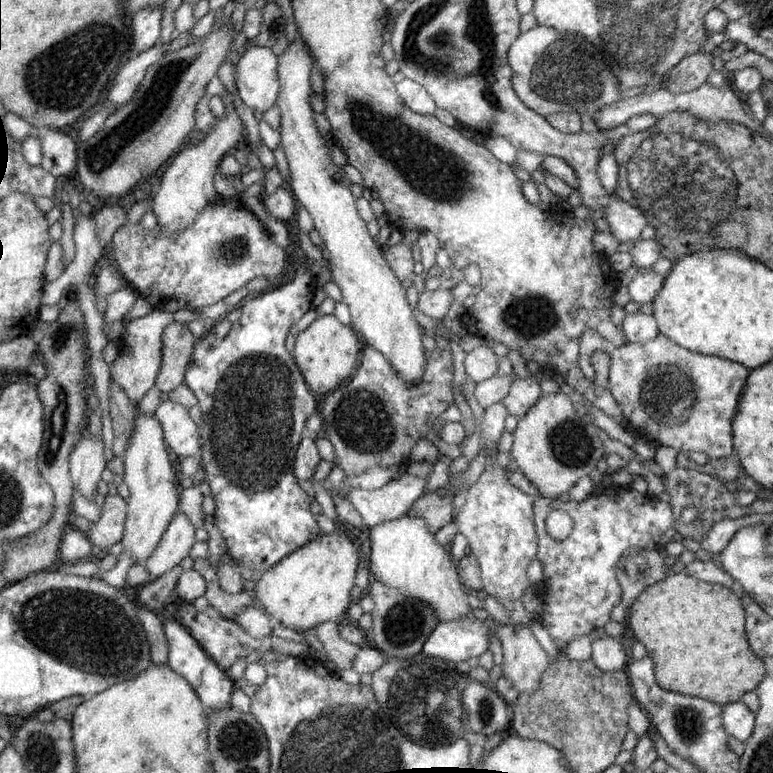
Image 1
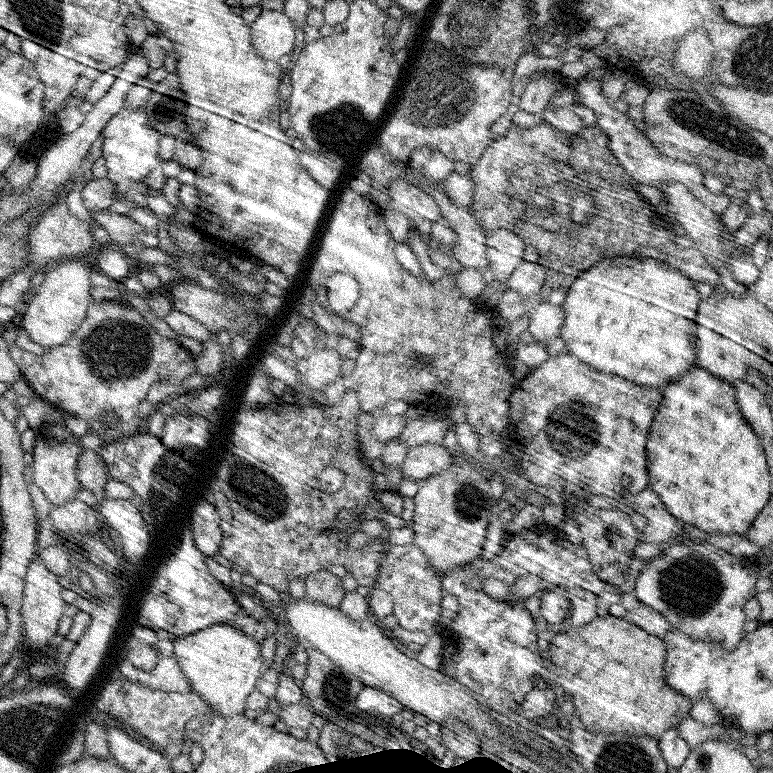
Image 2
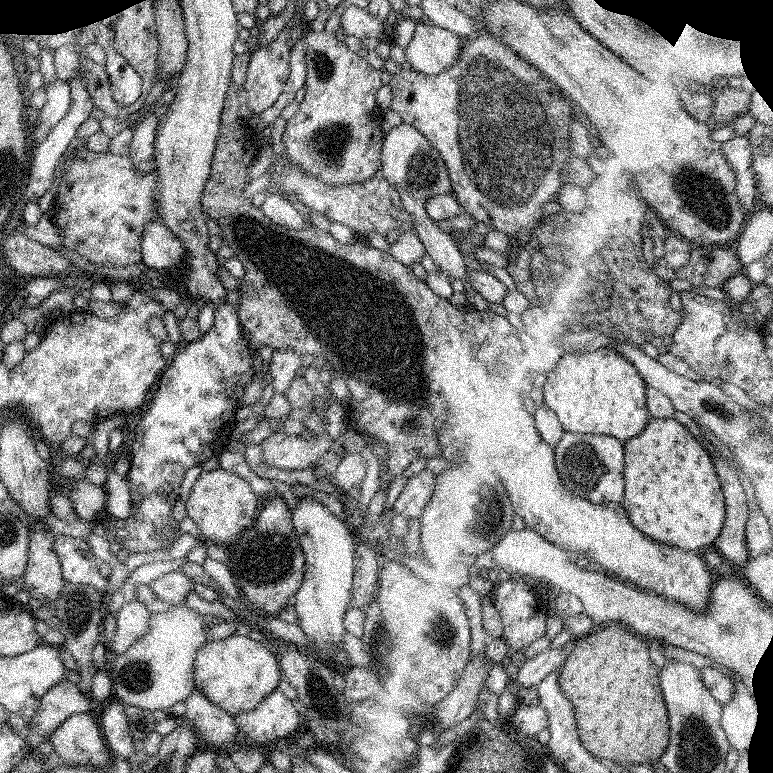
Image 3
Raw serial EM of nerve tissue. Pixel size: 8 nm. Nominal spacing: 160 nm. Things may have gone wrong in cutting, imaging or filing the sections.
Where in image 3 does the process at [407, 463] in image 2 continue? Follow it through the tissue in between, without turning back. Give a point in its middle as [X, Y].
[412, 503]

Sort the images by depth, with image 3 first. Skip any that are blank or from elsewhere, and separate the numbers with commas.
3, 1, 2

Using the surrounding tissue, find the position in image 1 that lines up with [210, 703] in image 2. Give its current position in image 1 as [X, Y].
[279, 642]

